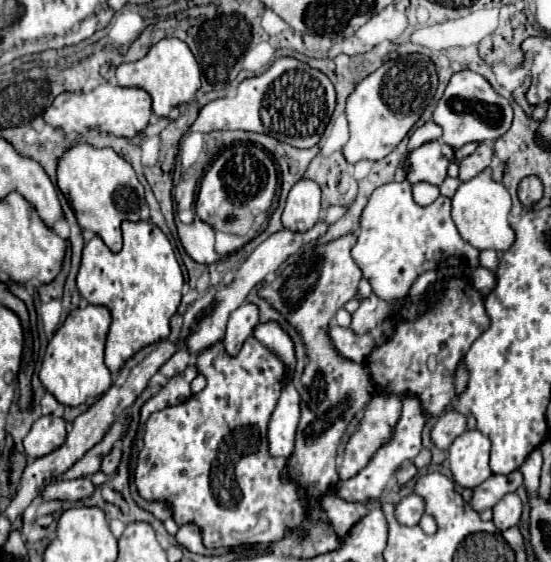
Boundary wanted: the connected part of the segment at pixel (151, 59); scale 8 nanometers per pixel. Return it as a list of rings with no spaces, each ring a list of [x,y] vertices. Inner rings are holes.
[[[163,38],[149,50],[149,54],[145,58],[141,58],[137,62],[121,64],[117,68],[117,84],[123,88],[145,90],[153,100],[153,104],[151,104],[153,112],[161,118],[167,118],[173,108],[191,102],[191,98],[195,96],[195,92],[201,86],[199,78],[201,78],[201,72],[199,72],[197,60],[193,58],[189,46],[185,42],[181,42],[179,38]]]

